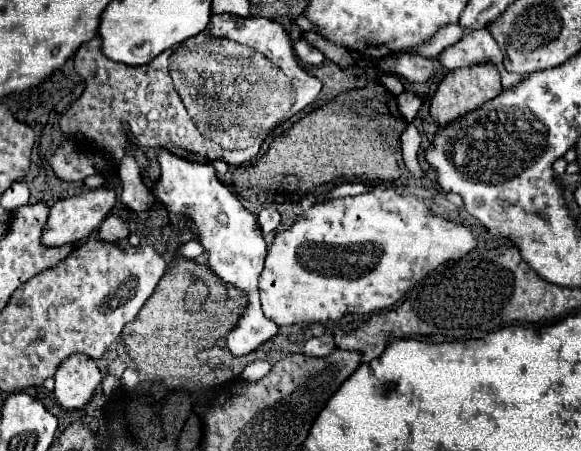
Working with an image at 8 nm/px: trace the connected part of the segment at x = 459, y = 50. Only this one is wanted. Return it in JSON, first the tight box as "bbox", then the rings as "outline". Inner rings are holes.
{"bbox":[439,28,525,90],"outline":[[[487,28],[477,30],[475,34],[469,34],[465,38],[461,38],[455,46],[445,48],[443,54],[439,56],[439,62],[449,70],[469,68],[469,66],[475,66],[475,64],[491,62],[499,70],[505,90],[511,90],[515,84],[525,80],[525,76],[519,76],[519,74],[513,74],[513,72],[505,70],[503,54],[501,54],[495,38],[491,36],[491,32]]]}

